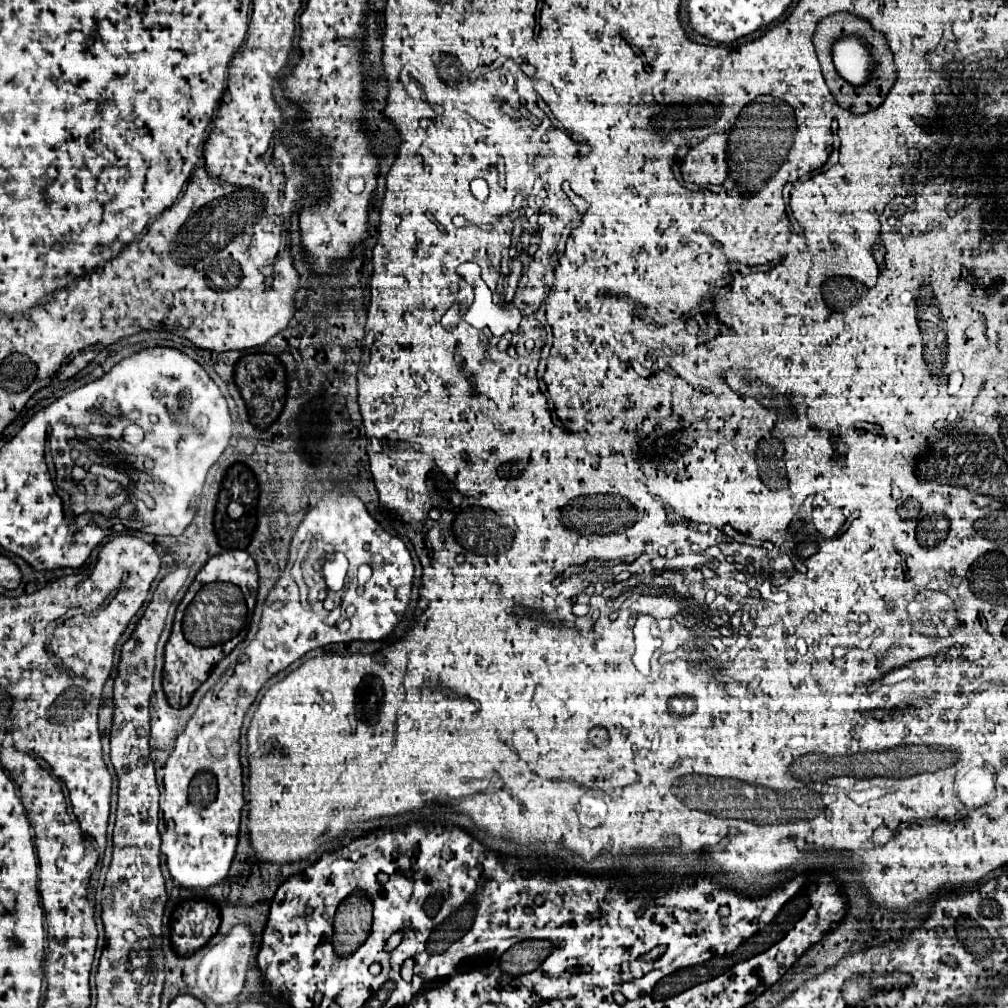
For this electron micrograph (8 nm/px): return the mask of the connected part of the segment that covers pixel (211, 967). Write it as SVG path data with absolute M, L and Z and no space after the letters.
M234 926L228 936L212 946L204 958L200 960L200 966L196 970L198 976L198 988L214 1002L214 1004L228 1004L236 1000L236 996L242 992L244 980L246 980L246 968L248 958L252 954L252 932L248 926Z

